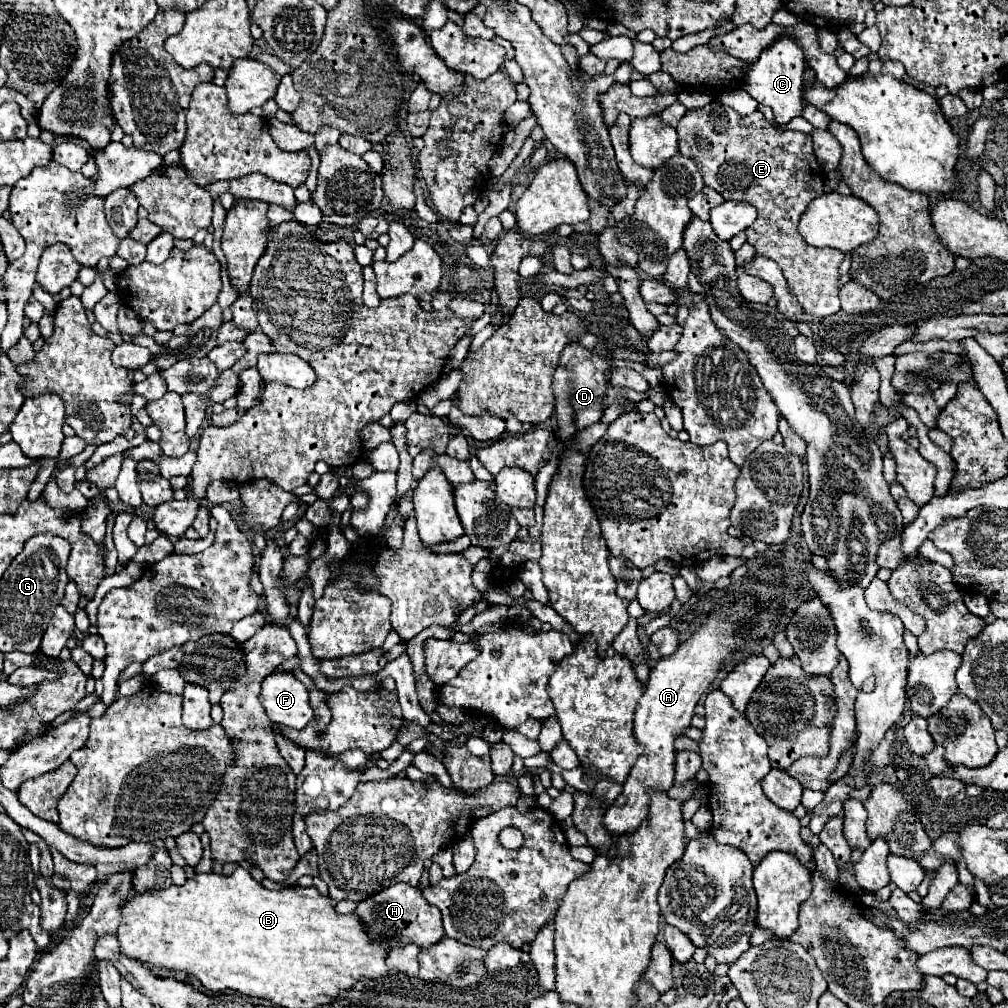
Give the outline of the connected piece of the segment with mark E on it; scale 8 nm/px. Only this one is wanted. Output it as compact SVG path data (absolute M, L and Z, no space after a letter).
M713 100L711 104L689 110L681 122L677 124L679 134L679 152L691 160L695 160L705 186L717 190L723 194L725 200L745 200L751 206L757 208L759 216L757 220L745 230L747 242L755 246L755 254L771 258L779 264L789 290L797 298L799 306L813 316L829 316L841 310L839 306L839 264L843 262L845 254L841 250L833 248L813 248L797 232L797 224L801 214L805 212L807 204L823 194L825 186L825 170L817 164L817 158L813 154L813 142L809 134L793 132L793 130L781 130L765 120L765 116L757 110L749 116L737 114L733 108L721 104L719 100Z

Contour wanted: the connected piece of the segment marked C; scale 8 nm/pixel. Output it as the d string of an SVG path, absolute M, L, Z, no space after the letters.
M779 38L771 48L767 48L759 62L749 68L747 82L743 84L743 90L749 92L751 98L755 98L759 104L769 106L773 110L775 122L779 126L787 126L793 118L803 114L803 72L805 72L805 60L803 52L797 46L793 38Z

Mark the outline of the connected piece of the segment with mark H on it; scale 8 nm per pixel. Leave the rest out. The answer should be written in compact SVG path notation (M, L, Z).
M397 884L371 898L365 898L363 902L359 902L355 914L363 920L367 934L379 942L389 942L389 944L413 942L421 948L429 948L445 936L441 924L441 912L431 904L427 904L421 892L409 884Z

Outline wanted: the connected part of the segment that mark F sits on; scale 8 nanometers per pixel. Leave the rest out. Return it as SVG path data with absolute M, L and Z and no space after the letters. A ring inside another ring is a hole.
M273 672L261 682L261 704L273 724L303 730L313 720L307 688L291 672Z

